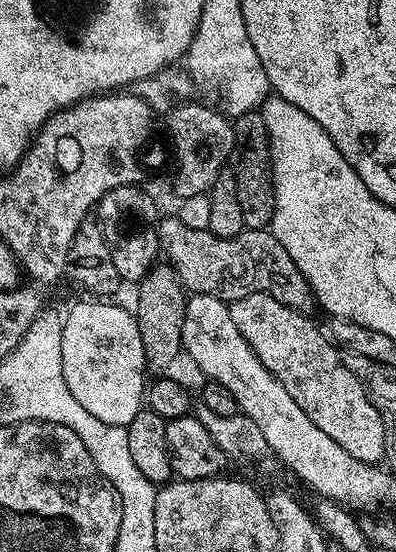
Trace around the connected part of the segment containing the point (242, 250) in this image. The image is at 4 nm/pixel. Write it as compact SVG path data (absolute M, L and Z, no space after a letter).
M170 214L159 224L159 248L190 293L232 302L256 292L266 292L296 312L309 314L315 308L315 297L307 278L303 278L299 266L295 266L291 254L283 250L272 231L251 228L233 238L219 238L208 228L191 229L176 214Z

